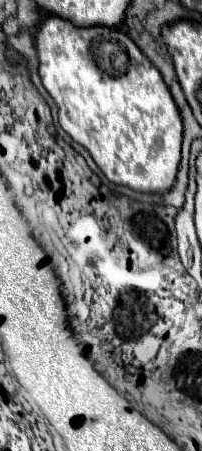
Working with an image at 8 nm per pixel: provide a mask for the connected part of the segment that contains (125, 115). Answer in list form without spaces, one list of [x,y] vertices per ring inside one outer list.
[[[47,16],[37,30],[39,76],[49,96],[59,106],[61,128],[81,146],[87,148],[95,164],[115,184],[129,186],[137,192],[167,192],[175,184],[181,160],[183,124],[177,104],[171,98],[161,72],[137,48],[137,44],[119,28],[91,26],[77,28],[59,16]]]

